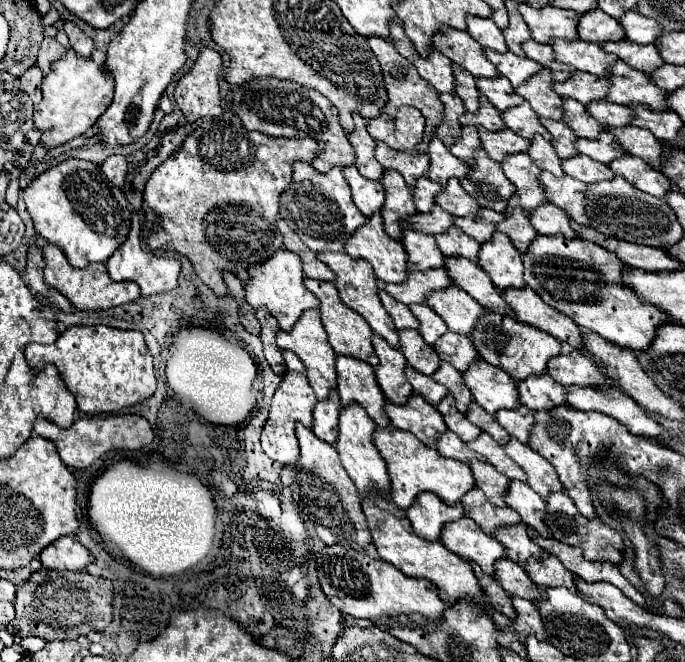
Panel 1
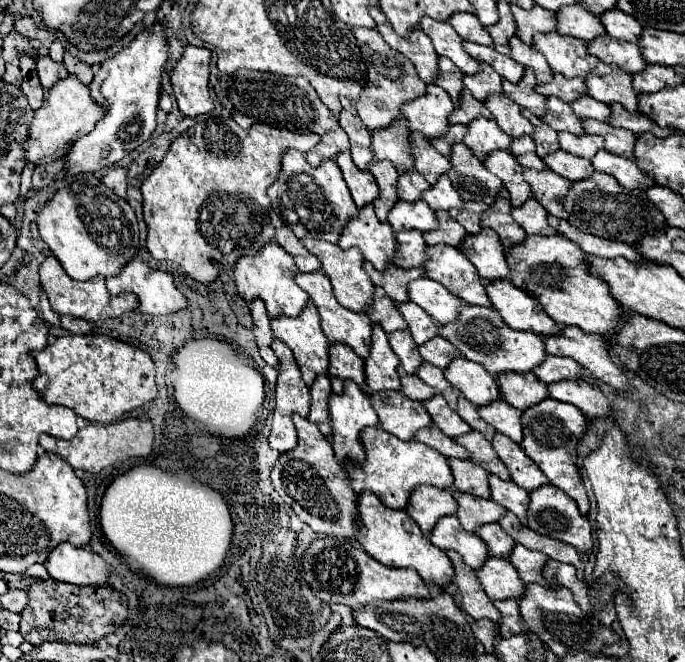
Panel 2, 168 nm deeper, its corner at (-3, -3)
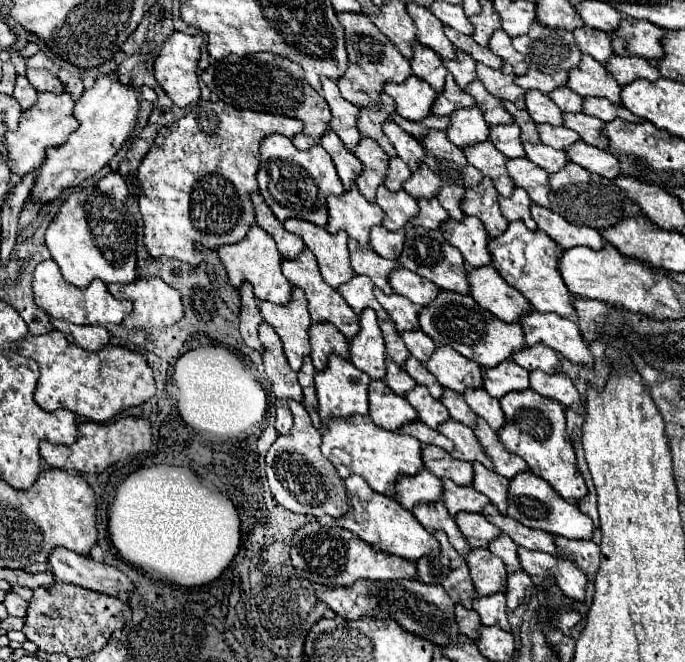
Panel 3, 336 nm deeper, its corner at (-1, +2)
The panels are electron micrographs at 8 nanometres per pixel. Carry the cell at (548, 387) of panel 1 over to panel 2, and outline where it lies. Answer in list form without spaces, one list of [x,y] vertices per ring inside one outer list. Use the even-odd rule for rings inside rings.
[[[535,373],[499,375],[497,381],[503,391],[503,399],[521,411],[527,411],[549,397],[547,385]]]

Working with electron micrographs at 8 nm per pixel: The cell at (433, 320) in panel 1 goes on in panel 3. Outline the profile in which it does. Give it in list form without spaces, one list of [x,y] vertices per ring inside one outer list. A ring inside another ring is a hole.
[[[375,288],[375,298],[379,300],[379,304],[387,310],[389,318],[393,320],[395,328],[399,332],[403,330],[417,330],[419,322],[417,322],[417,306],[413,306],[407,298],[399,296],[399,294],[381,294],[381,290]]]

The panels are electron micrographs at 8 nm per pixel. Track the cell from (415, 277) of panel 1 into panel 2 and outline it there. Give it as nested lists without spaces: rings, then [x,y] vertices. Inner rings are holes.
[[[371,263],[363,265],[367,275],[371,277],[371,281],[379,287],[383,287],[387,291],[387,295],[395,301],[395,303],[405,303],[409,301],[407,295],[407,285],[413,279],[425,277],[423,269],[401,269],[401,267],[391,267],[391,271],[387,271],[387,275],[383,275],[381,271],[375,271],[375,267],[371,267]]]

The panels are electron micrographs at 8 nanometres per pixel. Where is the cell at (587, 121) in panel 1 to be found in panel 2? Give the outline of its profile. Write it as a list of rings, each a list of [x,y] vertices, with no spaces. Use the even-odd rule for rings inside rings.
[[[555,97],[547,99],[547,117],[543,117],[543,121],[549,123],[555,131],[569,131],[569,133],[573,133],[577,137],[585,135],[583,123],[575,115],[571,105],[561,101],[561,99],[555,99]]]

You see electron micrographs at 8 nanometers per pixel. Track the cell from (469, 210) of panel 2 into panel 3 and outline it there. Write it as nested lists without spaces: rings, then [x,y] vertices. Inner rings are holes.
[[[457,184],[441,186],[439,192],[437,192],[437,200],[441,202],[441,206],[447,210],[447,214],[449,214],[453,220],[461,220],[461,218],[463,218],[463,212],[461,212],[461,208],[459,208],[461,194],[463,194],[463,186],[457,186]]]

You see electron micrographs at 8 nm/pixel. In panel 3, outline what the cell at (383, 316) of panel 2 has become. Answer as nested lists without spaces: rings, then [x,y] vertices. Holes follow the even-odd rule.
[[[353,276],[349,282],[341,284],[339,294],[347,300],[347,304],[359,314],[363,308],[373,308],[379,318],[387,318],[385,310],[379,306],[379,302],[373,296],[373,282],[365,276]]]

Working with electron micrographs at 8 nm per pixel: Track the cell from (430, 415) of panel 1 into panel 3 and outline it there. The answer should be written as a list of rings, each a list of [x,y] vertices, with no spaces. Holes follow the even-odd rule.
[[[373,380],[369,384],[369,416],[377,426],[391,432],[401,428],[405,422],[417,420],[413,406],[409,406],[403,396],[393,394],[383,380]]]

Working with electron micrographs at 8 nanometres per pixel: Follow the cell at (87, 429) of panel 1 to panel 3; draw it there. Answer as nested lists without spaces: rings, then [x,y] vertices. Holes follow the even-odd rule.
[[[119,418],[115,422],[83,422],[79,426],[79,438],[71,446],[57,446],[51,442],[41,442],[41,456],[49,466],[59,470],[73,470],[73,472],[87,472],[99,474],[115,462],[125,460],[127,456],[137,456],[151,448],[151,424],[145,418]]]

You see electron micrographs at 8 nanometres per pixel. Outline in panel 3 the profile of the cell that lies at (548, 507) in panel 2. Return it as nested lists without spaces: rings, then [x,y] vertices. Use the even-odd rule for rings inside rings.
[[[519,472],[515,478],[509,480],[509,506],[507,506],[507,516],[529,526],[529,528],[537,528],[549,534],[559,534],[565,538],[591,538],[593,532],[593,522],[589,516],[581,514],[577,504],[563,500],[543,478],[537,478],[531,472]]]

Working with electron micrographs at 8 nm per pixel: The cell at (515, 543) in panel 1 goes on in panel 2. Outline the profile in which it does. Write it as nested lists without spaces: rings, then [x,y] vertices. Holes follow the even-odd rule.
[[[489,523],[489,525],[483,525],[475,531],[489,547],[489,553],[493,557],[503,557],[503,559],[509,559],[507,555],[511,555],[511,549],[515,547],[515,539],[511,535],[507,535],[499,523]]]

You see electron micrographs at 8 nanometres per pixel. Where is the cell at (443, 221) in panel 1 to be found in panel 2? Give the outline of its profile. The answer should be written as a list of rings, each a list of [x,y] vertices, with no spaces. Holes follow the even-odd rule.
[[[401,201],[399,205],[393,207],[393,211],[389,215],[389,223],[395,233],[405,231],[405,229],[433,231],[435,227],[439,227],[439,219],[437,219],[435,211],[431,207],[427,207],[427,203],[423,203],[423,201],[415,201],[415,203]]]

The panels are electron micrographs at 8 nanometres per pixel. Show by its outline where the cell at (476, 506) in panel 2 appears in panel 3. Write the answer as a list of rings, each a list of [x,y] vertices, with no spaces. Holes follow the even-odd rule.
[[[443,478],[443,496],[441,496],[447,512],[455,516],[457,512],[479,512],[481,506],[489,504],[485,494],[477,494],[471,486],[459,486],[447,478]]]

